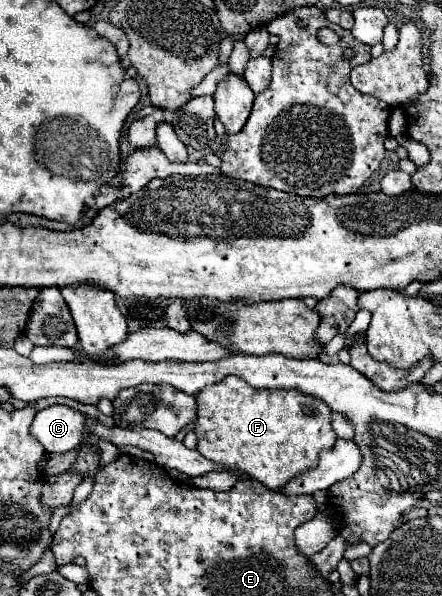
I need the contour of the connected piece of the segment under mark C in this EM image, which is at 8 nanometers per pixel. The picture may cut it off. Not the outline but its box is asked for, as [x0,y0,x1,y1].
[31,405,83,453]

